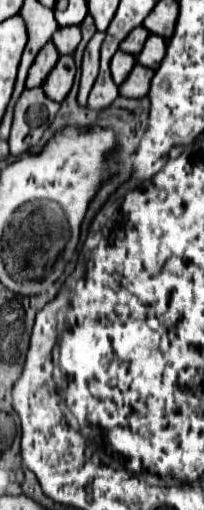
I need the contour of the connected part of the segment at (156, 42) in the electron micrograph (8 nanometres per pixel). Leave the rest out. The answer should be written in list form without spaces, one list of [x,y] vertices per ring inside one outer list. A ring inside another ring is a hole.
[[[150,35],[144,49],[142,49],[142,53],[138,55],[138,61],[142,65],[148,65],[150,69],[158,69],[164,55],[166,55],[166,41],[158,35]]]

